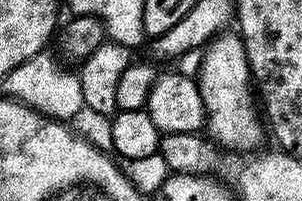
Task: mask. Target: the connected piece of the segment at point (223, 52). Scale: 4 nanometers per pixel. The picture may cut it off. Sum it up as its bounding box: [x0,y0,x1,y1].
[198,34,265,152]

